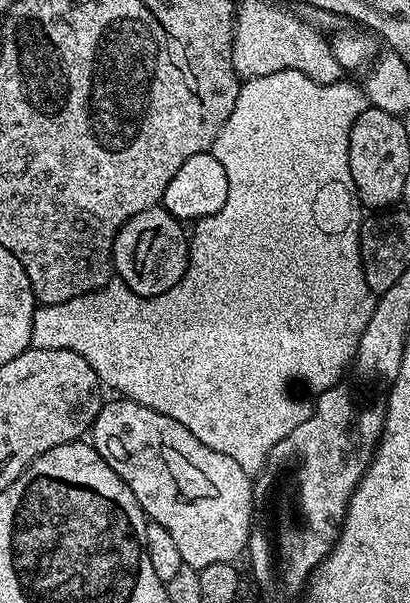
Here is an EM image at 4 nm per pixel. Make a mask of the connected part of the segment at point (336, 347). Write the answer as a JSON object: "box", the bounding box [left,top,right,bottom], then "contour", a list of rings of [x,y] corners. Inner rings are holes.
{"box":[31,71,377,475],"contour":[[[298,71],[267,73],[263,77],[244,80],[235,97],[235,109],[231,117],[223,121],[223,129],[219,129],[219,137],[215,137],[211,148],[212,162],[223,165],[223,170],[227,173],[227,202],[223,204],[223,209],[219,209],[219,213],[198,219],[192,224],[193,231],[191,227],[188,236],[189,264],[183,278],[174,287],[158,295],[137,295],[126,283],[110,281],[91,293],[71,297],[71,301],[38,306],[31,321],[32,346],[79,353],[79,357],[83,357],[83,361],[95,369],[98,379],[108,390],[110,387],[111,390],[118,391],[118,396],[139,405],[147,405],[155,409],[155,413],[171,417],[171,421],[179,421],[179,425],[191,429],[191,433],[195,433],[195,437],[199,437],[207,449],[215,449],[215,453],[227,453],[227,457],[239,461],[248,475],[258,475],[271,449],[275,449],[275,445],[279,445],[279,441],[291,433],[291,429],[303,425],[303,421],[313,415],[317,396],[342,382],[341,374],[348,363],[350,366],[354,362],[359,337],[363,329],[367,329],[367,321],[371,321],[371,313],[377,304],[373,290],[367,285],[367,277],[363,277],[363,208],[357,197],[349,164],[351,125],[355,125],[355,117],[365,111],[367,103],[360,86],[352,87],[345,82],[320,83]]]}

